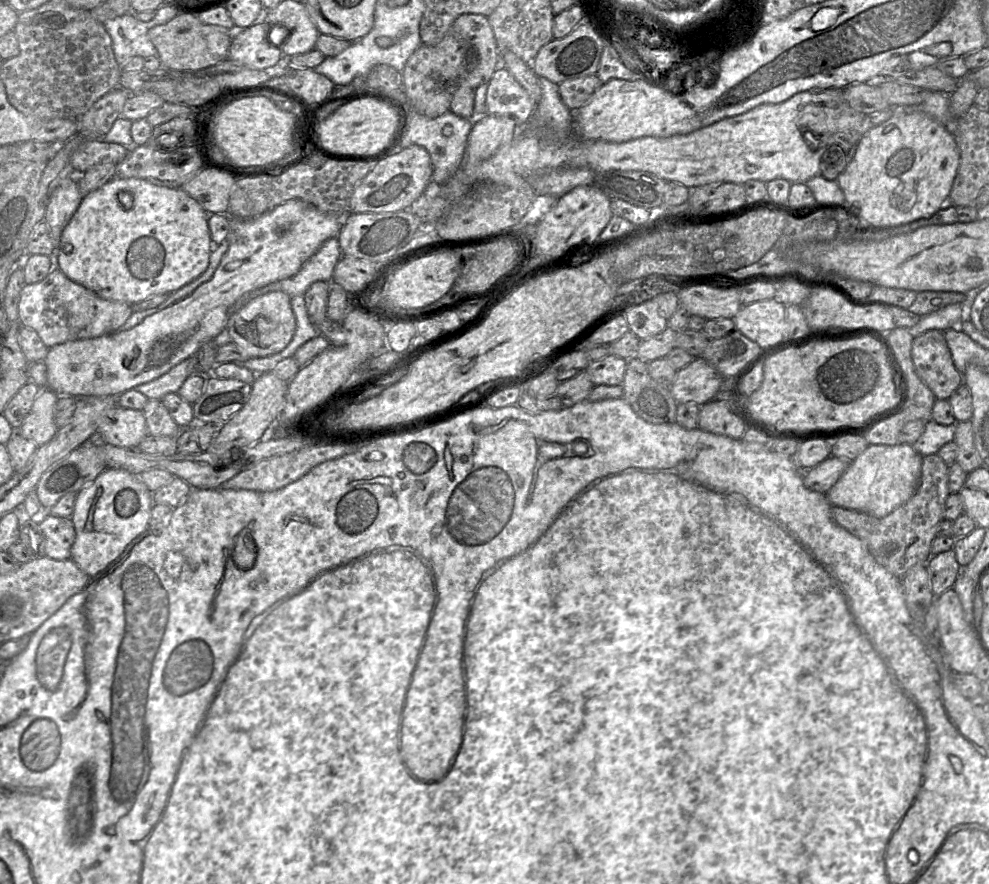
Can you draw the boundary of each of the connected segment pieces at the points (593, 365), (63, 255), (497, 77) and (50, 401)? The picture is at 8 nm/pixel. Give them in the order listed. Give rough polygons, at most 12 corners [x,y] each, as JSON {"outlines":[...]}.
{"outlines":[[[610,354],[590,361],[595,386],[622,385],[627,361]],[[114,177],[83,197],[55,267],[134,305],[198,278],[209,215]],[[504,66],[487,84],[488,114],[519,128],[535,101]],[[41,388],[16,431],[37,446],[58,430],[54,407],[58,397]]]}

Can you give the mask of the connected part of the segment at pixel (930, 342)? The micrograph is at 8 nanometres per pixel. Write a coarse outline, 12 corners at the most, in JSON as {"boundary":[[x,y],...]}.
{"boundary":[[944,331],[914,337],[915,371],[938,400],[963,383]]}

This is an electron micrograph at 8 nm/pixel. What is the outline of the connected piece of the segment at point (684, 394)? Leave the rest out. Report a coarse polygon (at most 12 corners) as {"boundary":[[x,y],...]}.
{"boundary":[[696,357],[677,371],[677,403],[704,405],[723,377]]}

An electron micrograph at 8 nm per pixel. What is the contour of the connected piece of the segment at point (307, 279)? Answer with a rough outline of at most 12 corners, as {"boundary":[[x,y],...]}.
{"boundary":[[337,237],[326,240],[295,275],[246,293],[236,310],[272,291],[304,295],[331,282],[342,256]]}

